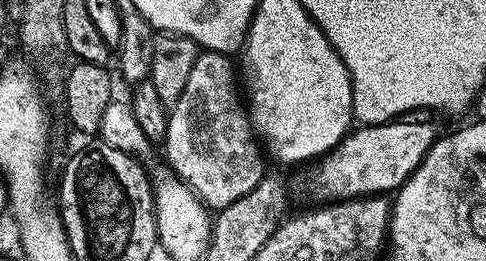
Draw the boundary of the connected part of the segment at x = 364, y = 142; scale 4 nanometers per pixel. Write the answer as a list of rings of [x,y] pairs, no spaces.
[[[420,116],[417,122],[412,120],[393,120],[364,124],[345,134],[339,144],[319,159],[320,170],[312,174],[312,194],[321,203],[342,202],[345,198],[366,198],[369,196],[388,196],[400,189],[404,182],[417,170],[426,156],[426,152],[435,144],[438,137],[436,126]]]

